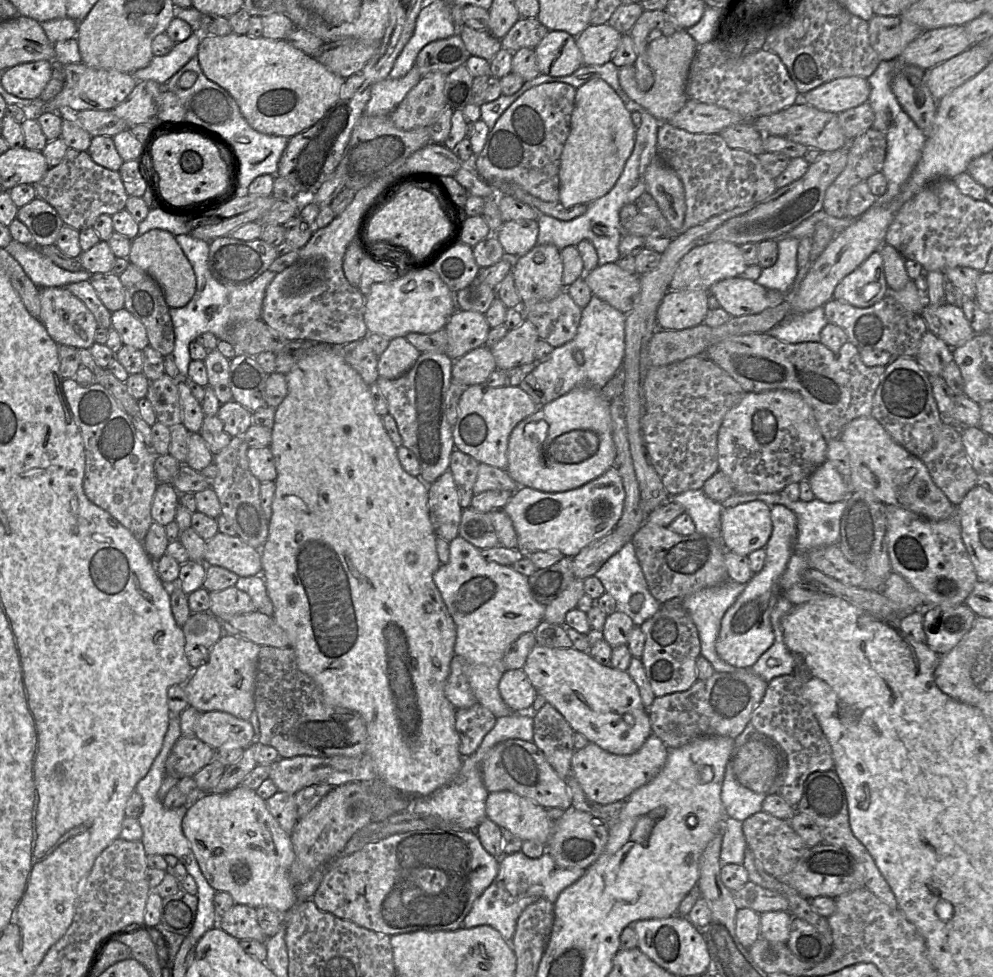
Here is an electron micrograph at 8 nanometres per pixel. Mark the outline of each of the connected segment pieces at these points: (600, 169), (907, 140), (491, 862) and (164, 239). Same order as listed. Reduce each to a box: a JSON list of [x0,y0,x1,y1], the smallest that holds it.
[[559,79,636,207],[867,60,927,205],[311,823,500,936],[127,229,196,308]]

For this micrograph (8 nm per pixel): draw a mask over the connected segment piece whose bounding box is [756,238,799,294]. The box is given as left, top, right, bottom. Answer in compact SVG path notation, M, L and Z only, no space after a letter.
M780 239L777 244L776 263L768 268L763 268L756 282L766 288L787 294L791 291L799 270L797 265L799 239Z

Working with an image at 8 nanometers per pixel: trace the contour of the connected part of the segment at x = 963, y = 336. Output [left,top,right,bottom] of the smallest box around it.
[921,302,976,349]

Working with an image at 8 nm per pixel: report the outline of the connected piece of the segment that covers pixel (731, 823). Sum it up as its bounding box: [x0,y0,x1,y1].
[720,817,747,865]

